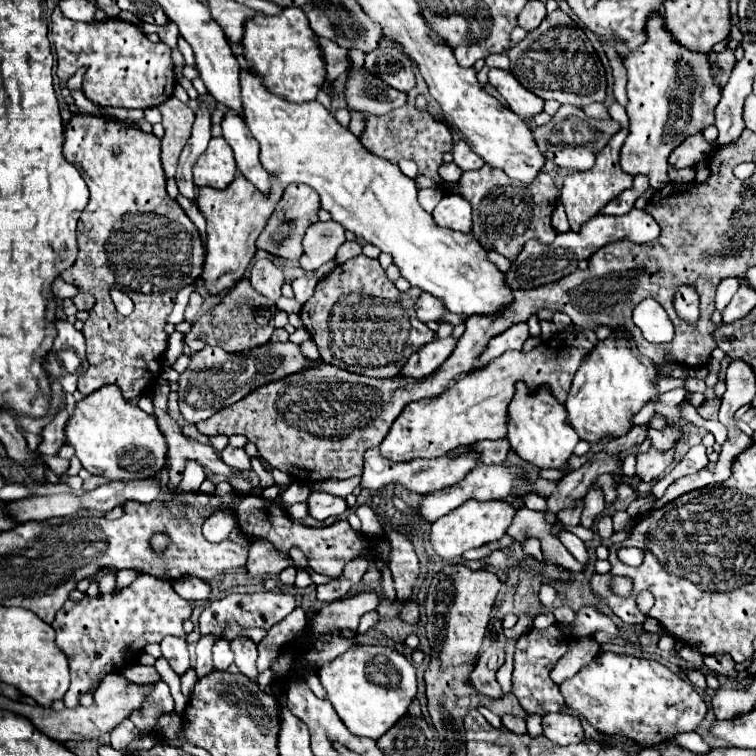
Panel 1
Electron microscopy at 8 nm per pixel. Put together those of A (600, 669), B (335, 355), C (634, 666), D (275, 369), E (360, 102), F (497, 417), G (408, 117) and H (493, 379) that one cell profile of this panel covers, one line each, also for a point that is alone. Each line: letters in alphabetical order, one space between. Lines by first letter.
A C
B
D
E
F H
G

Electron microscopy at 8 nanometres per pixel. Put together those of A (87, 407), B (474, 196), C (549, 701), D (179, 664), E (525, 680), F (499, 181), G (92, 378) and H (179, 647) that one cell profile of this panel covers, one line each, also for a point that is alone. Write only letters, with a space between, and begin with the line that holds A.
A
B F
C E
D H
G

